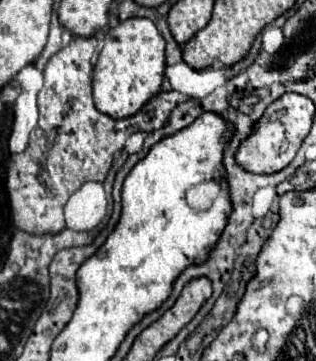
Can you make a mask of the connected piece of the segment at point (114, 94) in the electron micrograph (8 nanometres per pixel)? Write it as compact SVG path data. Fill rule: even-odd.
M133 17L127 21L119 21L117 27L111 27L105 33L105 45L103 51L95 63L93 71L93 97L95 97L95 107L113 117L113 119L127 119L139 113L139 109L151 101L157 93L161 93L161 83L165 77L165 39L157 31L157 27L145 19L145 17Z

